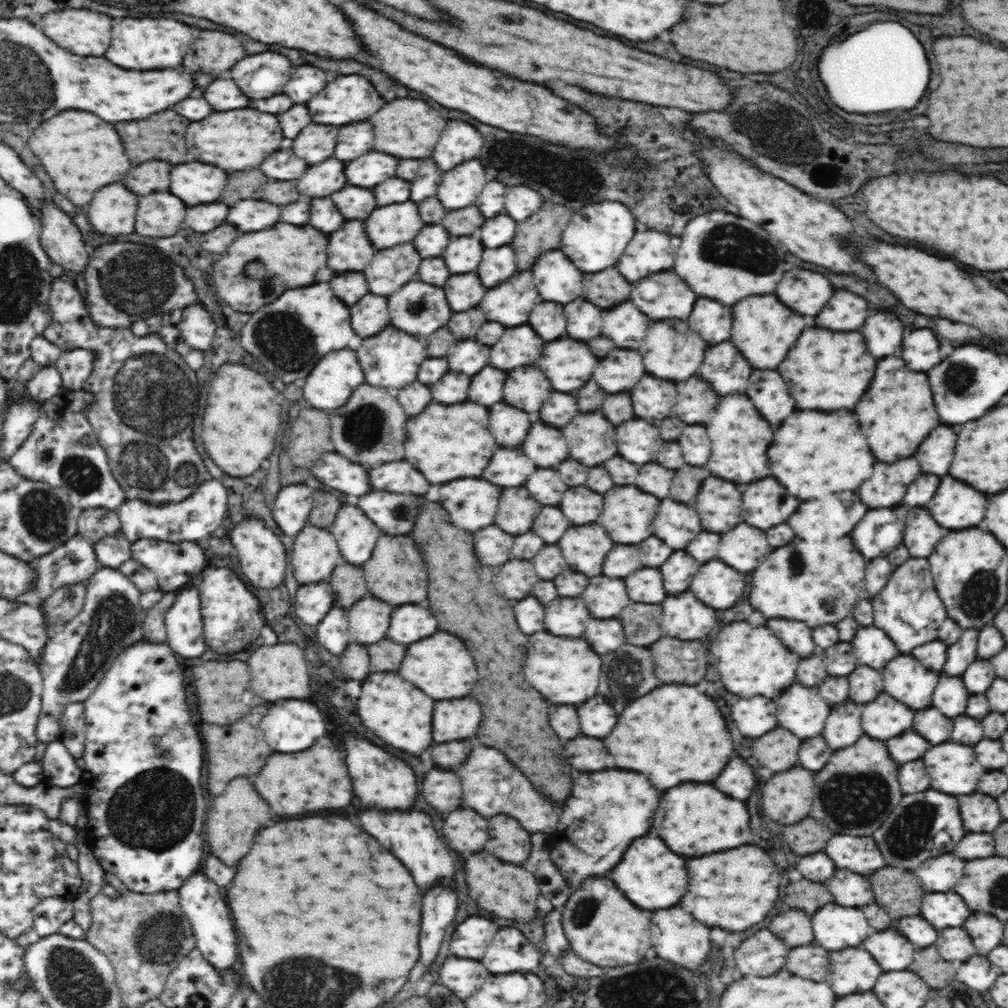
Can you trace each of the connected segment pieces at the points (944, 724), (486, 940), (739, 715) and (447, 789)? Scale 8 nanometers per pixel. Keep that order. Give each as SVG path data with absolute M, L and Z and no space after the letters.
M926 708L918 710L914 718L914 730L924 736L930 744L942 744L950 738L952 732L952 722L944 718L936 708Z
M470 916L462 924L458 924L458 928L452 936L452 942L450 942L450 950L452 950L452 954L456 954L460 958L480 960L480 958L484 958L484 952L496 932L498 932L498 928L490 920Z
M752 696L748 700L740 698L732 706L732 720L744 736L758 738L776 728L774 702L764 696Z
M432 768L424 776L424 798L436 812L450 812L461 804L463 795L460 777L454 773Z

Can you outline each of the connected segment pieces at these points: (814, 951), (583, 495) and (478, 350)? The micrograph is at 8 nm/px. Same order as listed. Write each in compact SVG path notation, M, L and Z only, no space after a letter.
M798 946L790 950L786 960L786 970L796 976L822 982L826 978L828 952L821 946Z
M584 486L570 488L560 502L560 510L568 520L572 520L572 524L588 524L602 512L602 494L596 494Z
M474 340L457 341L449 348L448 364L454 372L464 372L468 376L480 372L490 358L490 348L482 346Z

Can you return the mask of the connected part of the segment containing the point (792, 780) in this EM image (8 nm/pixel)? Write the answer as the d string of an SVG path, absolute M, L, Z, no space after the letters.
M804 768L772 776L762 788L762 810L776 822L794 824L808 816L814 800L814 774Z

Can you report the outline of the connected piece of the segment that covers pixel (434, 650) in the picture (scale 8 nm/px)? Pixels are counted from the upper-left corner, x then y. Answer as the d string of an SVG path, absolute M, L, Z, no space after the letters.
M438 632L430 638L424 638L416 644L408 646L406 658L400 666L400 676L420 690L424 690L434 700L452 700L464 698L472 692L474 682L478 680L478 672L468 648L462 644L460 638L450 636L446 632Z

